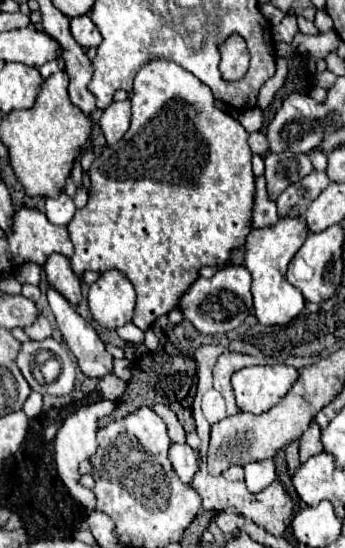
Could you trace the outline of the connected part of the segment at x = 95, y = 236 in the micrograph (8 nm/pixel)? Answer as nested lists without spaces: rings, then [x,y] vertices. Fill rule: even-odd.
[[[155,59],[149,61],[135,77],[135,87],[133,87],[133,97],[131,97],[131,107],[133,107],[133,117],[131,117],[131,127],[129,131],[123,135],[123,139],[111,147],[107,147],[91,165],[89,177],[91,177],[91,193],[89,193],[89,203],[83,209],[77,209],[73,221],[67,225],[69,231],[69,239],[75,247],[75,253],[71,257],[71,267],[77,275],[85,273],[85,271],[107,271],[107,269],[119,269],[123,273],[127,273],[127,277],[133,281],[135,289],[137,289],[137,305],[135,305],[135,317],[133,323],[127,323],[123,327],[117,329],[117,335],[121,339],[125,339],[127,343],[141,343],[145,339],[145,333],[151,323],[161,317],[167,315],[171,309],[175,309],[181,301],[181,297],[187,293],[189,285],[193,281],[199,279],[199,269],[203,265],[225,265],[231,249],[239,247],[245,243],[245,237],[249,235],[249,217],[251,217],[251,205],[253,205],[253,193],[255,193],[255,175],[251,171],[251,149],[247,145],[247,131],[241,127],[241,123],[237,119],[233,119],[231,115],[223,113],[221,109],[217,109],[213,105],[213,93],[207,85],[203,85],[193,73],[185,71],[183,67],[179,67],[173,61],[165,61],[165,59]],[[177,173],[197,173],[195,177],[181,181],[181,183],[163,183],[163,181],[177,181]]]

